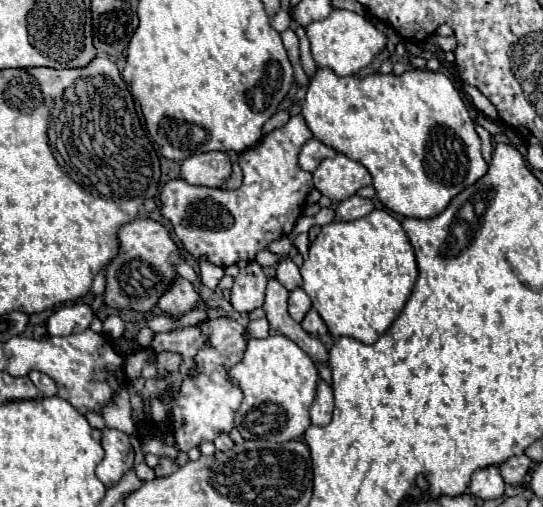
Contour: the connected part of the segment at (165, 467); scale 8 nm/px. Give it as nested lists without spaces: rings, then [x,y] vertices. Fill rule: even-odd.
[[[161,458],[159,464],[157,464],[153,470],[155,470],[155,476],[159,478],[159,476],[171,476],[177,468],[179,468],[179,466],[177,466],[177,464],[173,466],[173,462],[171,462],[169,458]]]

